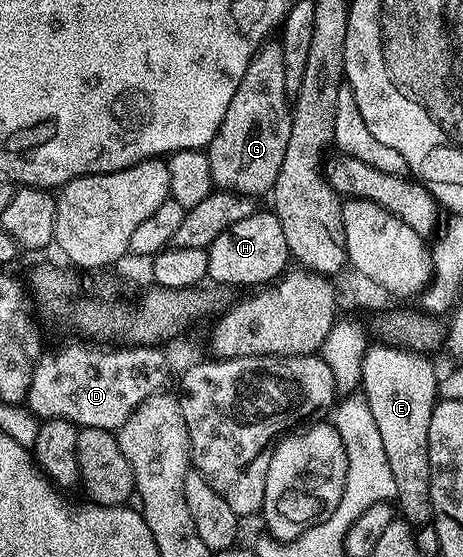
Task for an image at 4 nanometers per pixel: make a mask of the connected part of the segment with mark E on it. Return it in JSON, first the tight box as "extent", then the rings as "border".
{"extent":[361,343,441,526],"border":[[[372,343],[363,354],[363,382],[361,394],[366,398],[369,410],[373,410],[373,419],[377,421],[377,431],[385,445],[385,455],[393,469],[393,482],[397,482],[395,500],[401,511],[402,519],[413,526],[420,526],[432,519],[431,515],[431,467],[429,466],[429,422],[437,403],[437,393],[441,383],[435,377],[435,368],[422,352],[414,352],[406,346],[394,343]]]}

